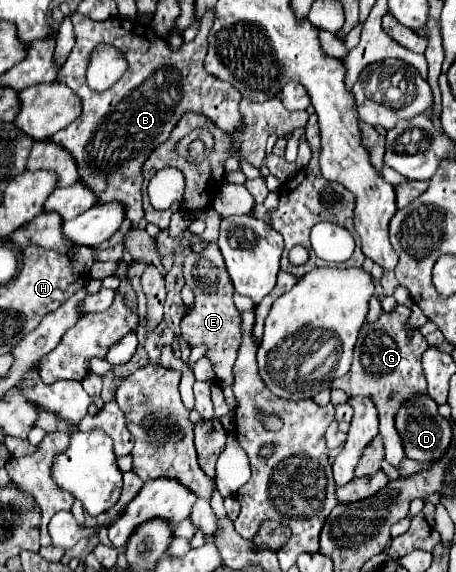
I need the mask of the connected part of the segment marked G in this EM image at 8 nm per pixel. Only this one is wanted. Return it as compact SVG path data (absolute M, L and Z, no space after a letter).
M398 306L392 312L382 312L376 322L364 324L360 328L360 336L356 340L356 352L352 358L352 368L346 376L332 380L330 388L340 388L346 394L368 396L376 404L378 418L380 418L380 436L384 438L386 448L386 462L398 468L404 458L404 446L400 434L396 432L394 418L400 410L402 402L412 400L414 396L426 394L426 378L422 372L422 354L426 352L428 344L422 334L416 330L412 338L406 338L406 320L410 316L410 308Z

